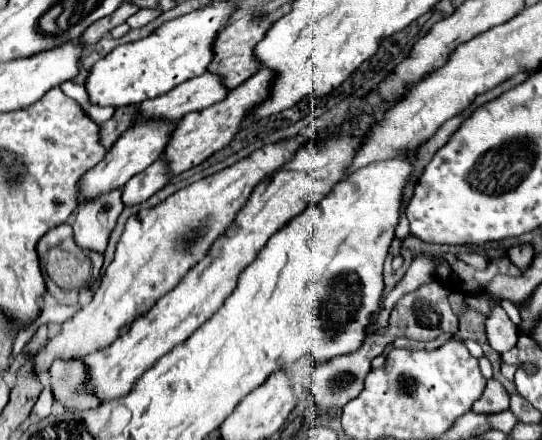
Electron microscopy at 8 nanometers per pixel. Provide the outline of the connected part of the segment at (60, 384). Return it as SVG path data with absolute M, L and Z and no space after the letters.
M55 360L51 364L51 378L53 378L53 394L55 400L61 402L67 410L87 410L95 408L99 404L97 398L89 394L89 388L85 386L87 370L81 360Z

